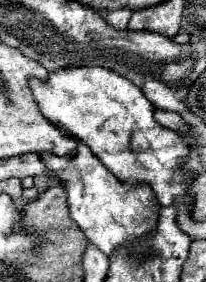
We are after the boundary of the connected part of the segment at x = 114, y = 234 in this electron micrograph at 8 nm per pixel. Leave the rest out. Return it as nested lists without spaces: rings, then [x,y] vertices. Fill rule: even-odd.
[[[83,142],[81,146],[77,146],[75,158],[53,158],[53,154],[43,154],[41,158],[67,188],[71,218],[77,222],[89,242],[95,244],[103,254],[111,256],[115,250],[131,244],[133,240],[139,242],[141,238],[145,238],[147,232],[153,232],[153,228],[157,226],[159,204],[155,194],[145,184],[123,184],[95,158],[95,154]]]

